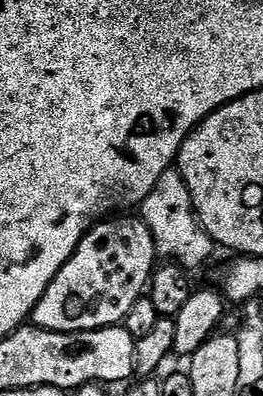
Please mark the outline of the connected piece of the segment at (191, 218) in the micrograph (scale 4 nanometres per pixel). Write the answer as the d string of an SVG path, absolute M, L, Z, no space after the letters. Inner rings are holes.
M168 170L160 177L160 181L156 181L152 193L148 193L146 200L140 204L140 218L148 225L159 256L163 260L166 258L166 261L173 261L179 268L198 267L208 262L210 254L216 251L214 240L202 228L202 222L194 212L192 193L181 170Z

